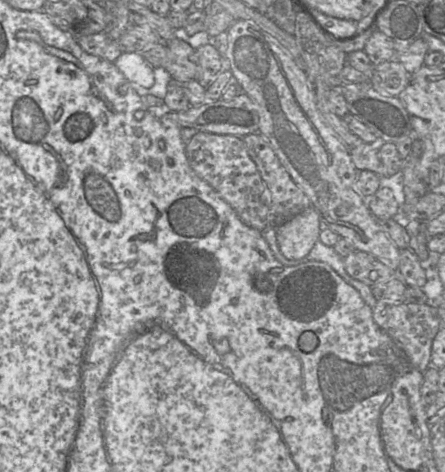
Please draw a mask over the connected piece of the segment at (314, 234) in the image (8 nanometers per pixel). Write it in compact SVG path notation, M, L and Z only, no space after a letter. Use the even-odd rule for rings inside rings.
M310 207L276 227L277 243L288 260L306 257L317 241L323 228L319 212Z

